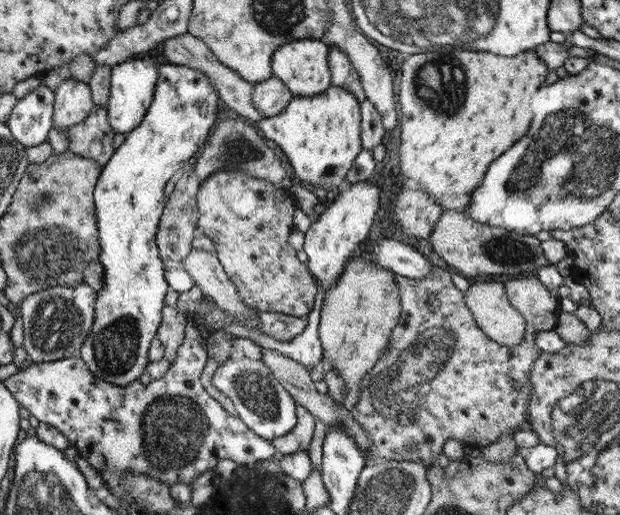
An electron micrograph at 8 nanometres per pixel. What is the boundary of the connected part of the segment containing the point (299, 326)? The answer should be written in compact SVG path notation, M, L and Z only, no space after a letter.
M258 311L259 327L278 341L292 341L306 329L308 316L298 318L279 312Z

